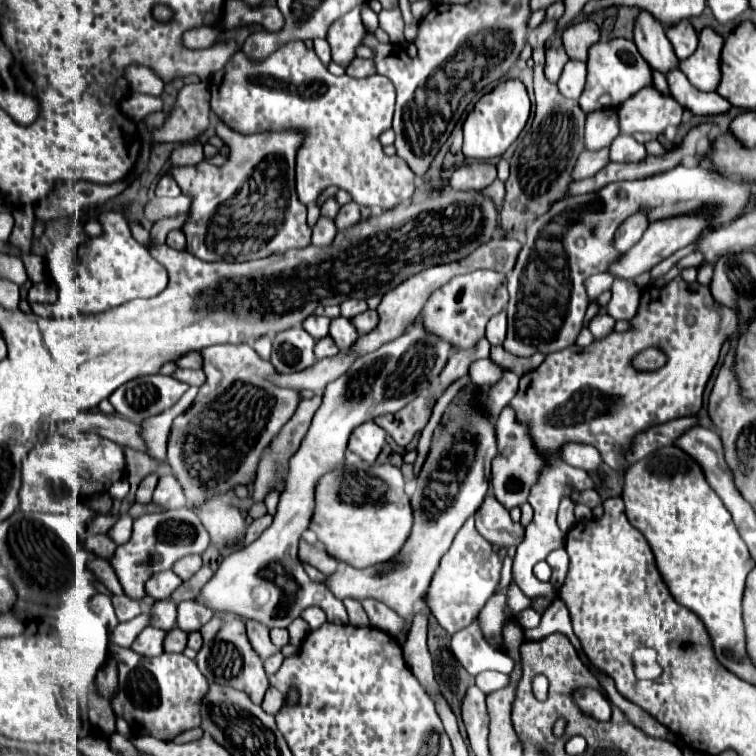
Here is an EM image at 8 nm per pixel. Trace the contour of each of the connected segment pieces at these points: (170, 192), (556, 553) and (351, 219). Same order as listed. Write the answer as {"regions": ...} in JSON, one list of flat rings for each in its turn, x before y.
{"regions":[[[165,174,159,184,157,184,157,190,155,190,159,196,179,196,181,194,181,188,177,186,175,178,171,174]],[[563,548,559,550,553,550,549,556,547,556,547,562,553,570,553,576,551,576,551,584,555,590,559,590,565,582,565,576,567,576,567,568,569,568,569,558,567,558,567,552]],[[349,202,349,204,341,206,341,210,339,210,337,218,335,218,335,224,337,224,337,230,347,230,347,226,353,226,359,220,361,220,359,206,355,202]]]}

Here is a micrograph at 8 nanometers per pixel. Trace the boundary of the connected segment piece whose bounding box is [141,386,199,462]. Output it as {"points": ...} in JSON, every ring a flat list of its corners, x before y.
{"points":[[195,386,189,388,175,406,171,406,163,414,151,416,151,418,147,418,147,420,141,422,141,438,147,444,147,454,151,458,155,458,157,462,165,462,167,436,169,436,169,430,171,430,171,422,193,404,193,400,197,396,197,390,199,388,195,388]]}

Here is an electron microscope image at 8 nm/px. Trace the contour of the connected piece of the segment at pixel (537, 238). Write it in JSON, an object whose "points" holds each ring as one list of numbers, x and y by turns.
{"points":[[677,166,669,172,645,180,611,182,597,192,569,196,539,216,531,228,527,226,527,242,517,258,515,268,507,274,509,282,509,328,503,348,515,356,533,356,535,352,551,354,575,344,589,298,585,280,597,272,605,272,615,262,613,236,619,224,639,206,645,206,649,220,671,218,679,214,699,212,705,204,719,202,723,208,711,226,733,220,749,202,749,188,741,182,727,182,711,168]]}

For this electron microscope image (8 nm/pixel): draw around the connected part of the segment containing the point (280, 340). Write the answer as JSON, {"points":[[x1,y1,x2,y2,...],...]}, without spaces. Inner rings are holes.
{"points":[[291,328,291,330,279,332,273,340,271,364,281,374,305,370,317,362,313,354,313,346,315,346,315,340,303,328]]}

